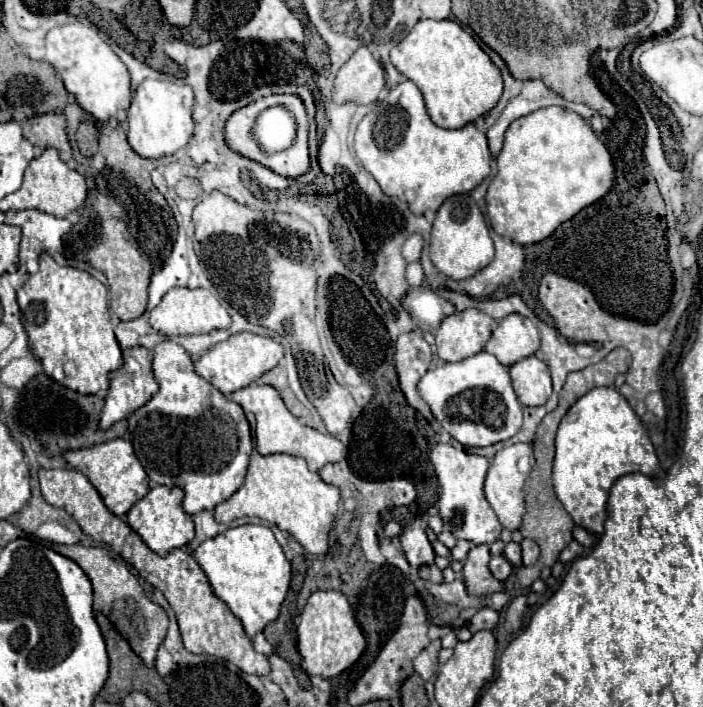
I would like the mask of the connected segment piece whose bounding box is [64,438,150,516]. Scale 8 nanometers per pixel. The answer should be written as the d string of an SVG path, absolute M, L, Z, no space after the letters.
M116 438L116 440L104 442L104 444L96 444L92 448L66 450L64 458L74 470L82 472L90 480L90 484L98 490L98 494L102 496L108 510L112 510L116 516L124 516L150 490L148 476L146 476L144 468L138 464L138 458L134 456L132 444L128 440Z

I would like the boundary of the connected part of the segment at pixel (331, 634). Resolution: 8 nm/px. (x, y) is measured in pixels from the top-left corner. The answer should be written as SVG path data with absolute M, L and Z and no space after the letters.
M318 590L308 598L298 618L296 634L298 634L298 652L302 656L302 670L310 676L334 678L346 668L350 668L366 648L364 634L352 614L346 596L336 590L326 592Z

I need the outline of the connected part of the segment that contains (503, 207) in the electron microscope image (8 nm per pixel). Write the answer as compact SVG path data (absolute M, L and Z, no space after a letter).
M548 106L522 116L510 124L504 146L496 158L498 172L486 192L486 212L492 228L512 242L526 246L548 238L562 222L576 216L582 208L600 200L614 184L614 164L608 148L596 138L588 122L562 106Z

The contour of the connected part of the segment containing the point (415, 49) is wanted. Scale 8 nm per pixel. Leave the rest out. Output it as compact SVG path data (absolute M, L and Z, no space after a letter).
M418 20L410 34L390 52L390 60L398 72L410 78L420 92L428 108L428 116L440 128L462 128L468 122L474 122L478 116L488 114L502 94L502 76L484 50L474 42L474 38L454 20Z

